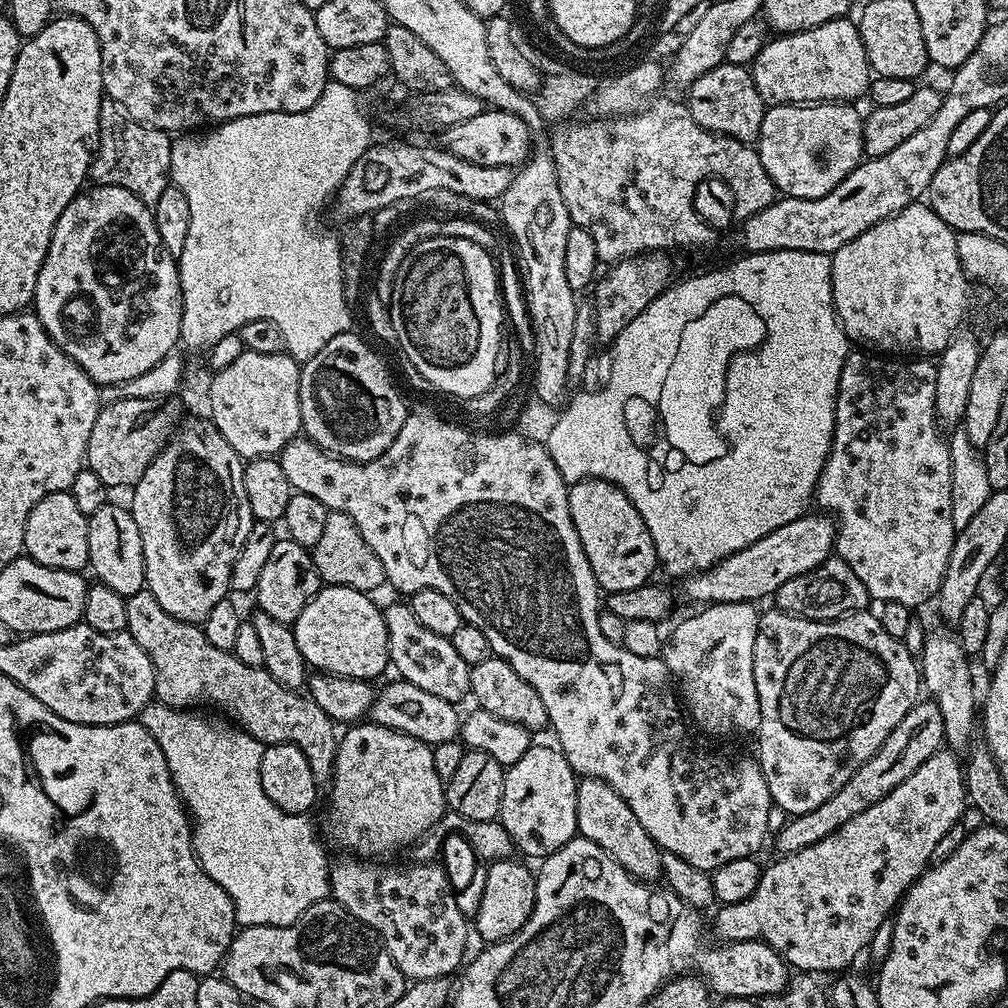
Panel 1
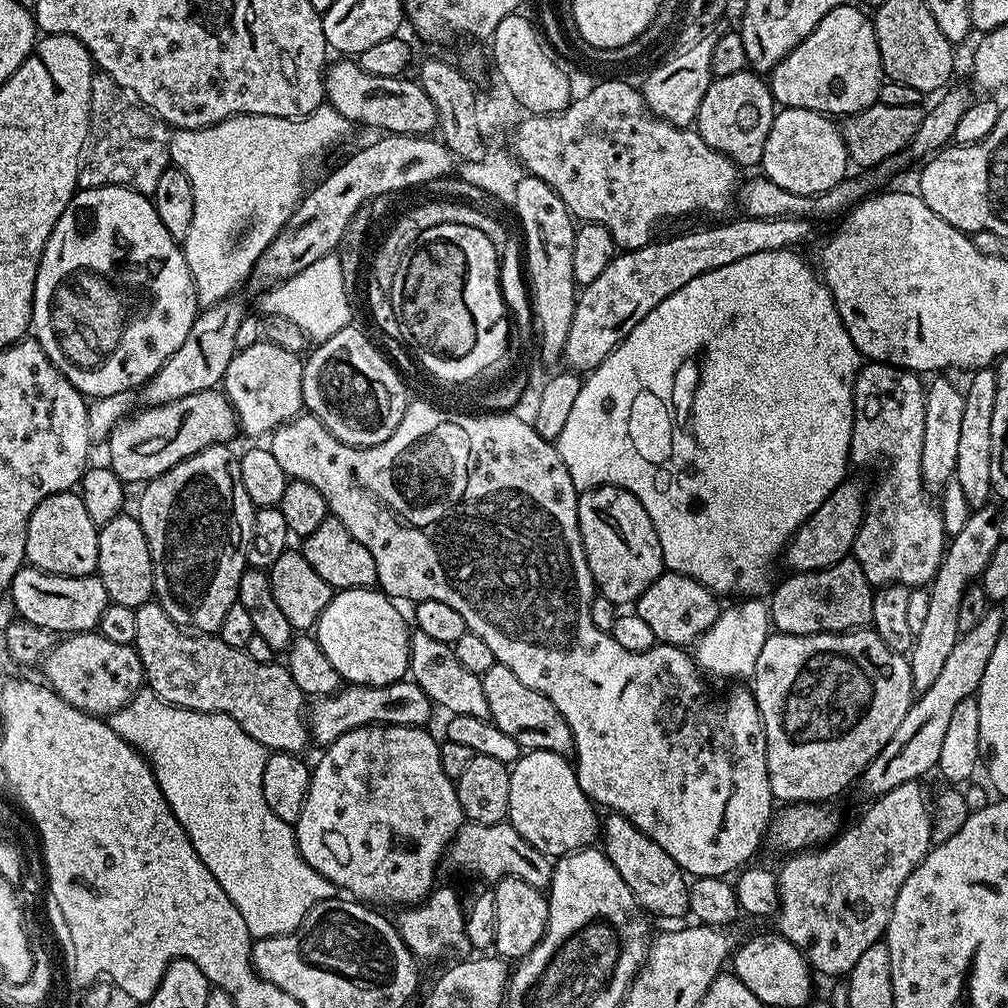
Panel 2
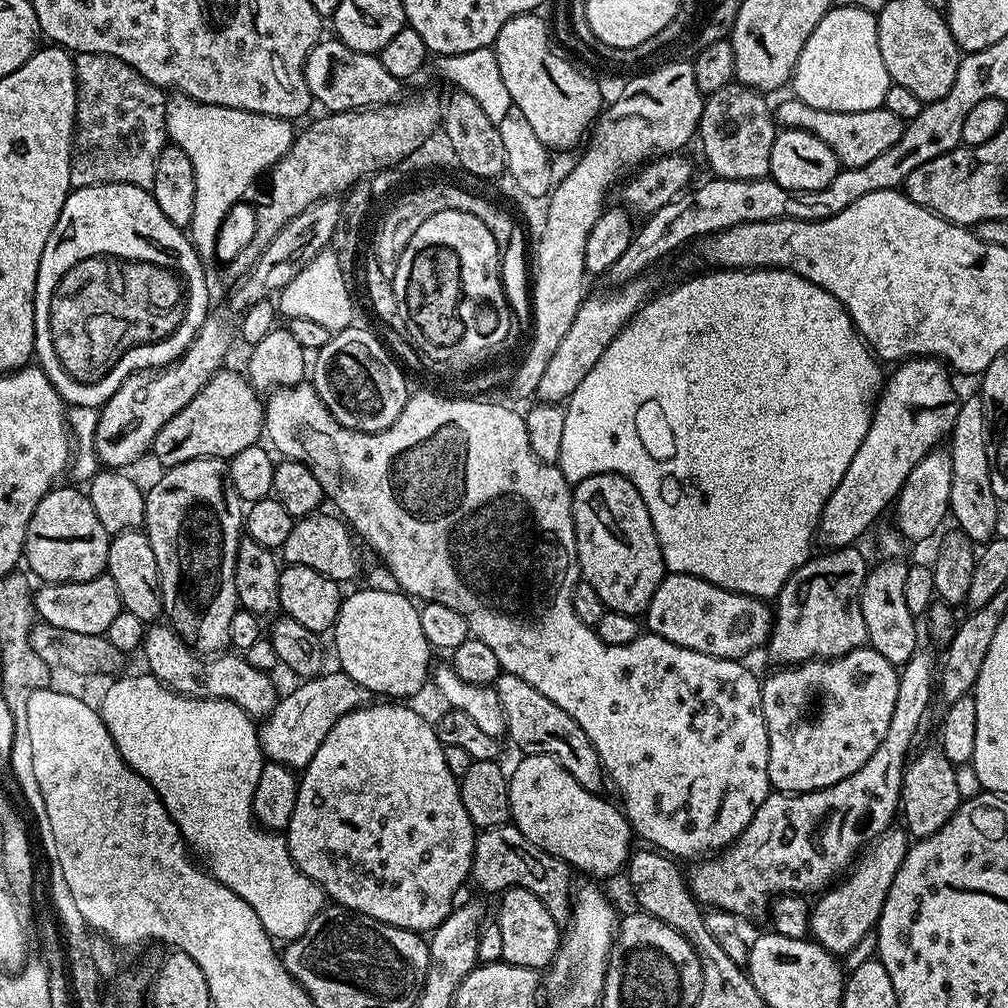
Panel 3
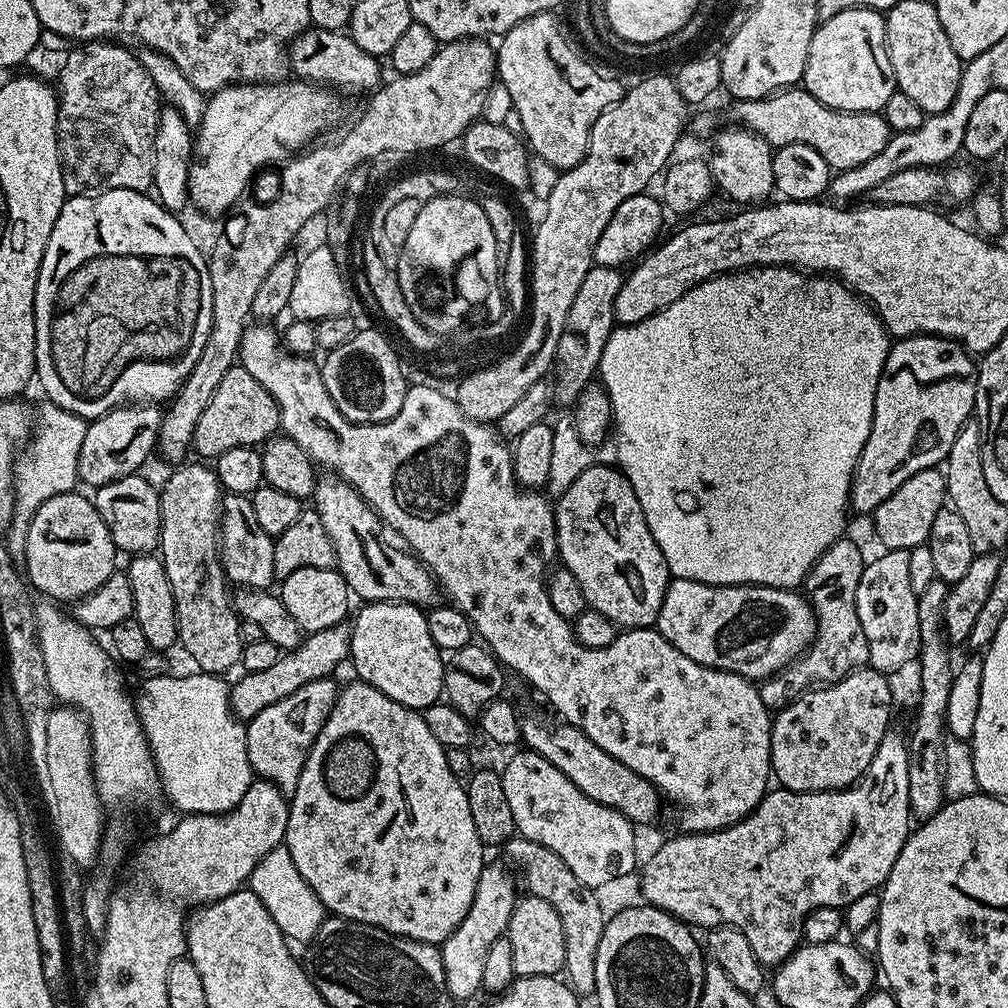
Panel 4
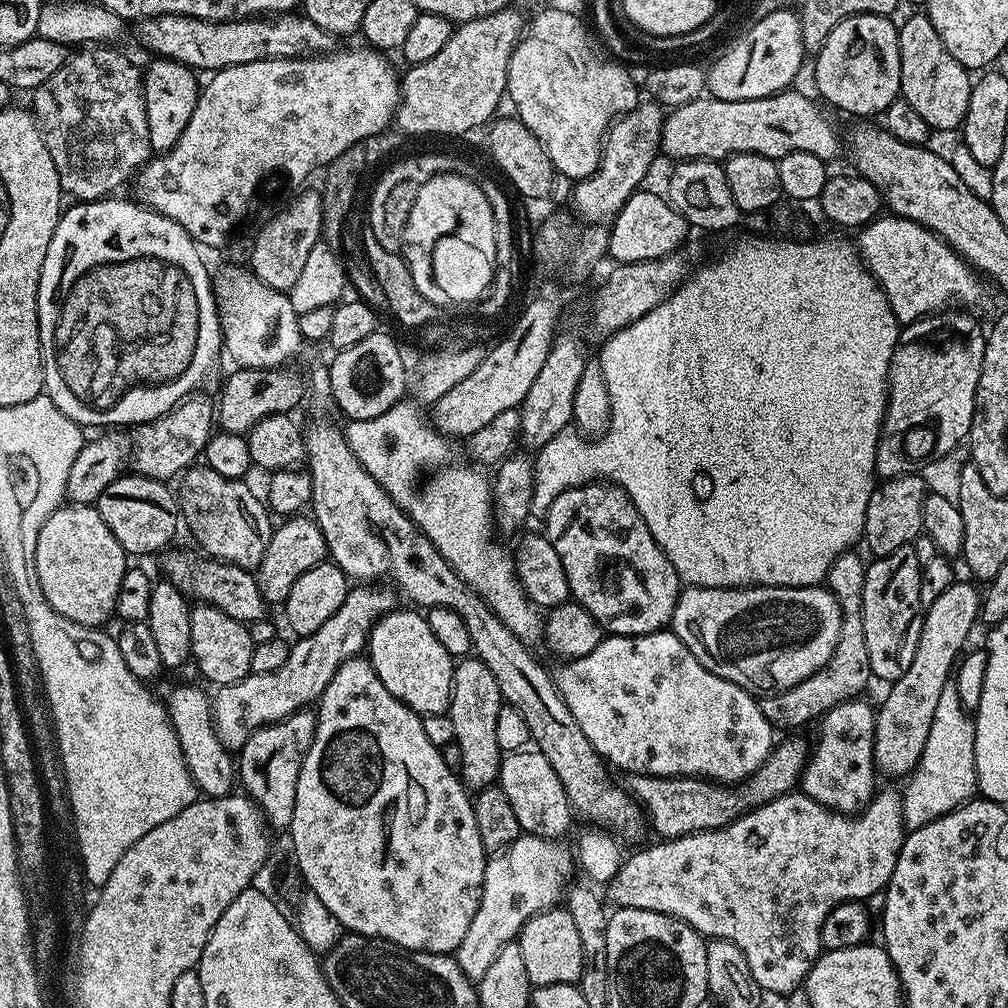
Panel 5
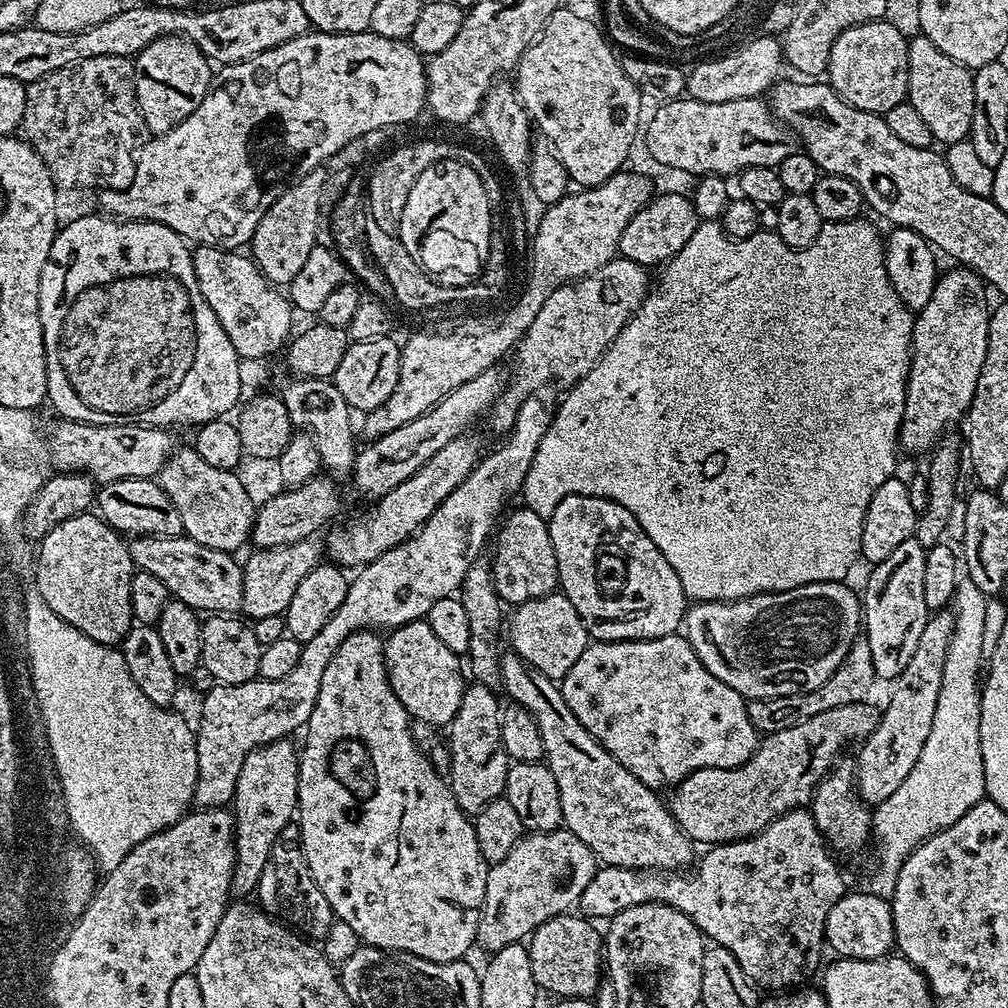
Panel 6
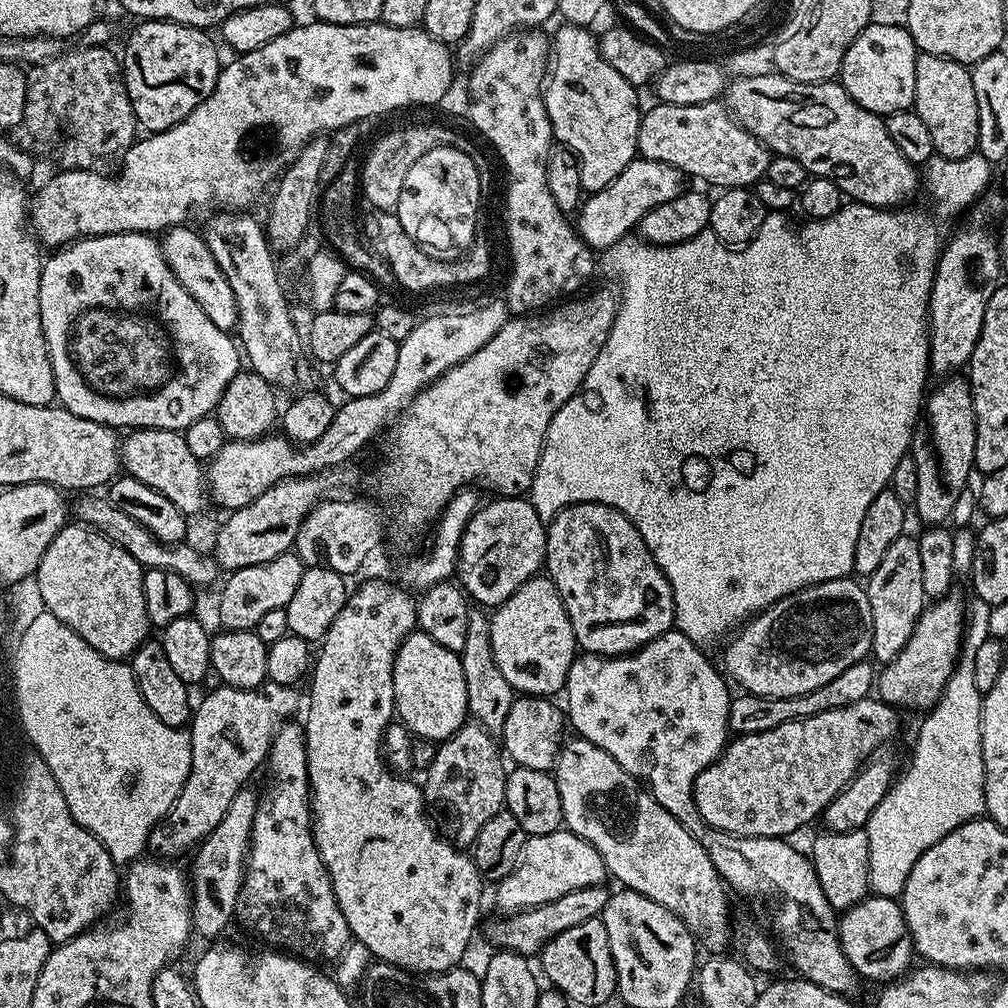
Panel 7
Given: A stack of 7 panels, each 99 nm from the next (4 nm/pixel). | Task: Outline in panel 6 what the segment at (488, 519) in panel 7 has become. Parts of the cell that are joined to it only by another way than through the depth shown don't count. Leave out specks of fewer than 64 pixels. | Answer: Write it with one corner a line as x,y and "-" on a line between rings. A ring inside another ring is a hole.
520,506
517,512
510,512
503,517
495,533
496,553
490,556
490,563
496,593
505,605
515,606
527,600
549,596
557,591
560,579
558,558
554,558
554,542
550,542
547,519
534,514
534,510
527,506

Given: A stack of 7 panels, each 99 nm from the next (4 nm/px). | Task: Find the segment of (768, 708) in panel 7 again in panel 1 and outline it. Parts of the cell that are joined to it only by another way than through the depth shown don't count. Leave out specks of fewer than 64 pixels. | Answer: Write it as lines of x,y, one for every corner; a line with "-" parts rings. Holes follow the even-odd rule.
830,558
822,562
814,570
806,574
798,574
798,578
790,578
790,582
782,582
774,597
775,607
791,616
804,616
807,620
837,620
840,616
848,616
851,612
862,612
869,607
870,597
866,586
862,586
862,578
846,566
839,558

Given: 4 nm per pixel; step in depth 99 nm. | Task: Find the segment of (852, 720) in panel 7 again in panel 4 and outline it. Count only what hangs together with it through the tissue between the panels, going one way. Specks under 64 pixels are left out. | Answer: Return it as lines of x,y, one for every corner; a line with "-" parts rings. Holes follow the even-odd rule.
525,715
520,721
523,747
546,758
546,762
554,762
554,766
558,766
558,770
562,770
562,774
566,774
566,778
570,778
570,782
574,782
574,786
586,794
586,798
618,810
618,814
632,821
633,825
654,823
662,803
660,791
646,778
642,778
642,774
634,774
630,766
606,754
606,750
594,743
581,728
575,728
567,722
555,723
547,724
536,716

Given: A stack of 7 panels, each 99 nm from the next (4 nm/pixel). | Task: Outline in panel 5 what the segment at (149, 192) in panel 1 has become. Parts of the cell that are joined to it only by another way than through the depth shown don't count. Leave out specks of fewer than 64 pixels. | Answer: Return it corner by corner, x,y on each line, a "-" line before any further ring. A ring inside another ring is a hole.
88,46
76,50
68,61
42,86
31,89
31,111
40,126
40,133
54,158
54,166
60,175
61,193
68,192
80,202
105,199
115,188
131,181
136,173
148,163
153,155
150,146
150,126
146,126
146,102
144,101
144,78
141,69
132,65
128,56
115,52
112,46

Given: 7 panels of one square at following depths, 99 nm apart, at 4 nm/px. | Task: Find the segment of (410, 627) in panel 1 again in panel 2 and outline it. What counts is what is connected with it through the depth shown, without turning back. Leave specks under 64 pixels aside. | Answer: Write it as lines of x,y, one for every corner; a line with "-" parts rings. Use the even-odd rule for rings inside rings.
413,631
410,638
408,671
411,680
432,699
437,709
445,708
452,716
470,715
472,718
489,719
486,693
482,691
480,681
481,673
466,670
466,666
458,662
458,654
453,645
434,642
430,634

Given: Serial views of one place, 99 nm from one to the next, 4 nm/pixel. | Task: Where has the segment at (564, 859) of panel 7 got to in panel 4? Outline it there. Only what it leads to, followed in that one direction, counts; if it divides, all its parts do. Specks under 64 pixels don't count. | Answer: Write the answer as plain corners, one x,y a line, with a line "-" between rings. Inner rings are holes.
485,863
482,874
478,878
478,890
474,894
474,902
470,902
470,910
466,918
446,938
443,944
439,945
442,966
444,967
444,981
448,983
448,992
453,1001
468,1000
477,991
483,989
482,965
486,962
486,950
499,936
505,935
508,931
510,914
514,910
518,899
518,891
512,885
508,872
500,864

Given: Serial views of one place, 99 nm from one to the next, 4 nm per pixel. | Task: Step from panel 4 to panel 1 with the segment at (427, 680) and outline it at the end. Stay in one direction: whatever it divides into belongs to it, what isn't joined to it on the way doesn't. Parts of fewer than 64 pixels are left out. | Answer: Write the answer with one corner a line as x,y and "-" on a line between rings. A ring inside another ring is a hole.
324,586
316,593
316,596
308,603
302,610
302,614
298,614
294,625
296,634
296,641
298,642
298,650
302,650
302,658
307,662
309,669
315,670
320,674
327,674
330,676
345,676
346,678
354,678
355,680
367,680
369,682
375,681
375,676
380,676
384,671
389,671
390,661
388,659
388,631
386,630
386,622
384,621
384,614
381,605
376,605
371,595
367,592
359,592
353,588
346,586

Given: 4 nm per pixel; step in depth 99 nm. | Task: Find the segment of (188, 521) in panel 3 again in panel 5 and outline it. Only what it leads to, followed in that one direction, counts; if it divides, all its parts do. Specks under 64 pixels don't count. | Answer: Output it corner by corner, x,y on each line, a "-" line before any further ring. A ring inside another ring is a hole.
203,602
197,603
190,614
191,659
196,660
200,672
212,683
212,686
233,684
246,678
252,672
252,659
256,645
248,633
248,624
242,620
230,618
222,610

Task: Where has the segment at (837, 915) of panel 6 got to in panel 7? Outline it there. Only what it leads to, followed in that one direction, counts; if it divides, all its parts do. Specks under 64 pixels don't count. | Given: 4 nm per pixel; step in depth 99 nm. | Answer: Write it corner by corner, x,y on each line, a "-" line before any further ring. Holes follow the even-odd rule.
869,894
839,917
840,945
857,977
895,982
913,967
912,935
899,899

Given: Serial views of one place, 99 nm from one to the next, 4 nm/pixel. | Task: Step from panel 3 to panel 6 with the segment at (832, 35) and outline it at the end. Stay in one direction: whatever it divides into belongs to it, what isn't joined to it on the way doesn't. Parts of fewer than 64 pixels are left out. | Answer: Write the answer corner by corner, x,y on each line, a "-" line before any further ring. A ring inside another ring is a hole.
883,19
856,24
842,33
830,50
827,83
845,102
858,110
883,114
890,110
890,106
905,103
908,95
908,40
894,25
888,23
887,19

